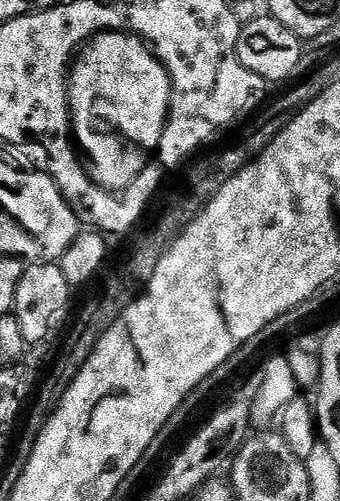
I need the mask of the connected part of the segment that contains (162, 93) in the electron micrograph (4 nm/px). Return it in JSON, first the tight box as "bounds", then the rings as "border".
{"bounds":[68,32,172,190],"border":[[[105,32],[91,39],[70,67],[68,107],[72,110],[72,133],[86,155],[93,180],[106,190],[125,190],[144,171],[154,152],[159,151],[171,105],[172,82],[168,70],[152,53],[149,43],[123,32]]]}

